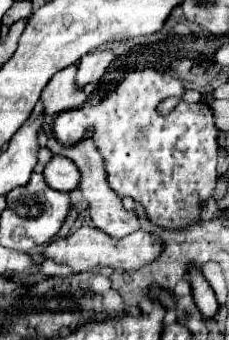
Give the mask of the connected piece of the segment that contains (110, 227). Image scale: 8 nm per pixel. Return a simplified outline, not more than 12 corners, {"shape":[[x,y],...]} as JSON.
{"shape":[[93,140],[47,148],[75,162],[93,224],[113,238],[139,230],[105,180]]}

